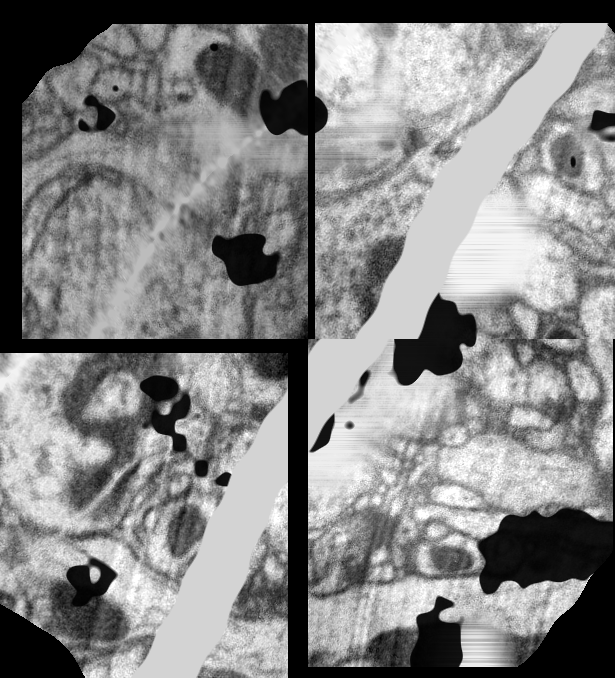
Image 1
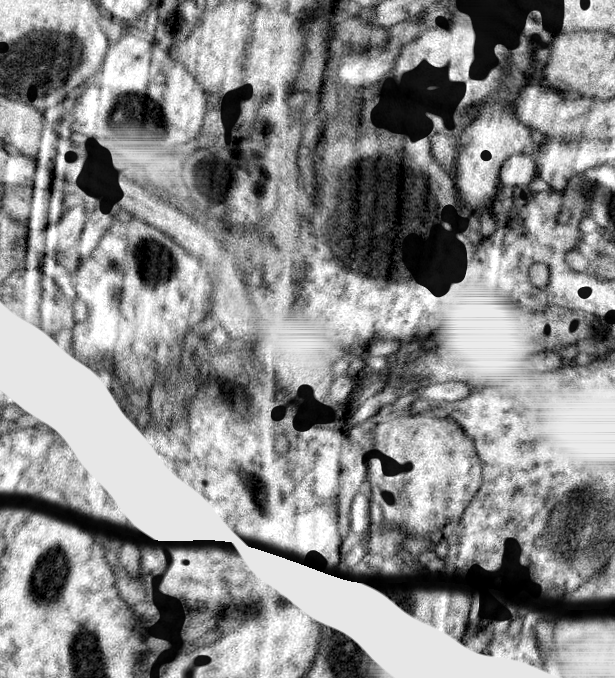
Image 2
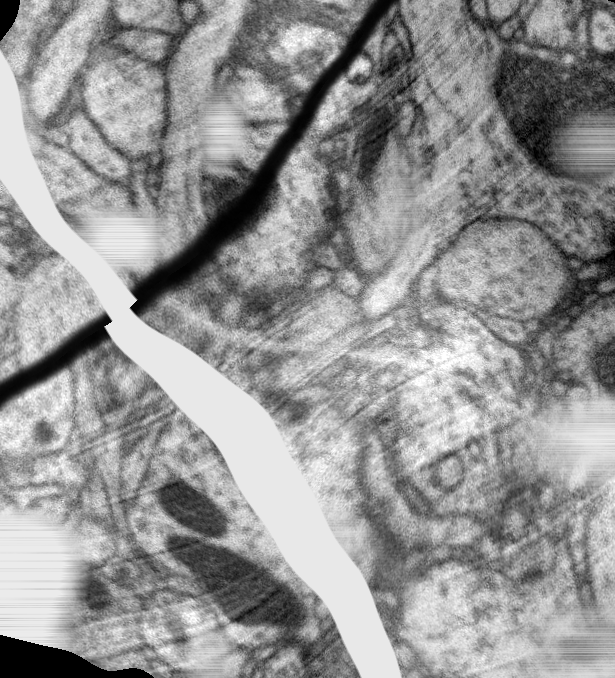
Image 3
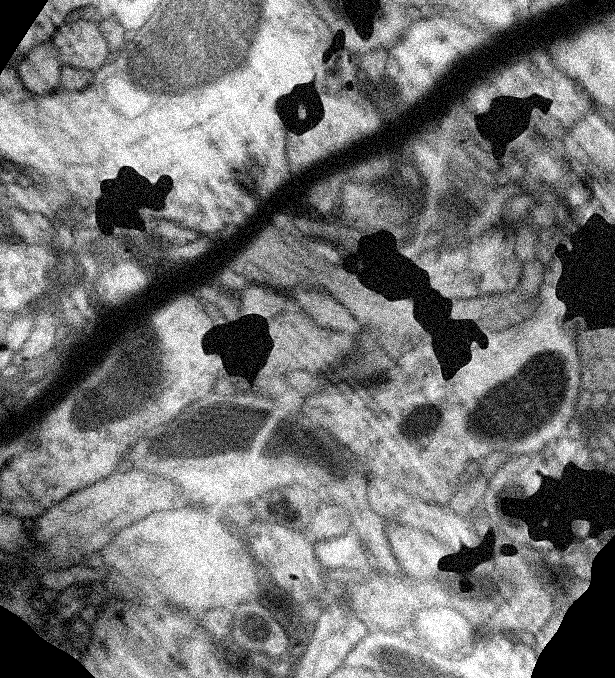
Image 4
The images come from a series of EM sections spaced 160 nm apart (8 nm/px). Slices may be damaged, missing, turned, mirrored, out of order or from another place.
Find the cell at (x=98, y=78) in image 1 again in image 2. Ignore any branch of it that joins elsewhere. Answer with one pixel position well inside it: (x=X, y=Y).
(x=58, y=238)

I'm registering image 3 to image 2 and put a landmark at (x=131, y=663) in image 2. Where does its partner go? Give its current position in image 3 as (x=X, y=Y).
(x=571, y=601)

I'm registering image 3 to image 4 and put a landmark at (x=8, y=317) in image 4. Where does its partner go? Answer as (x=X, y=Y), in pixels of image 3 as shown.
(x=311, y=13)

